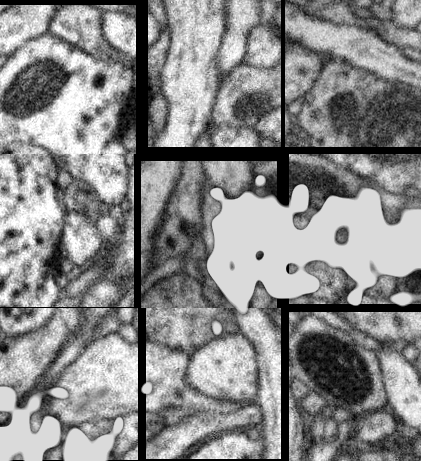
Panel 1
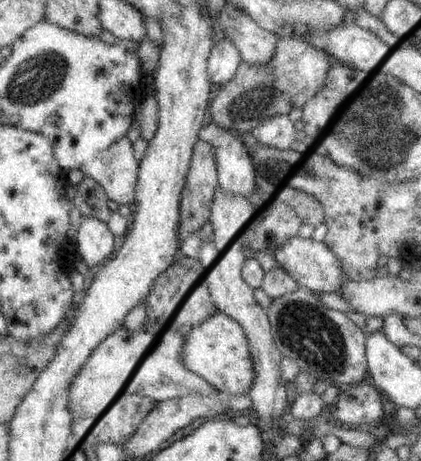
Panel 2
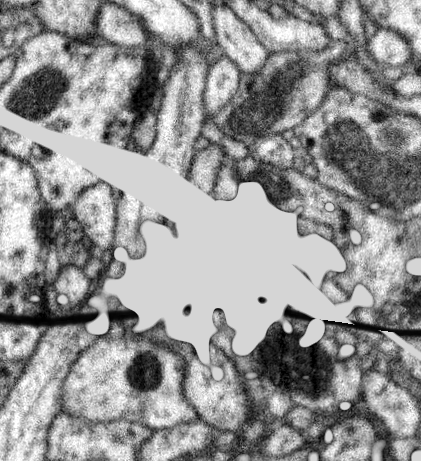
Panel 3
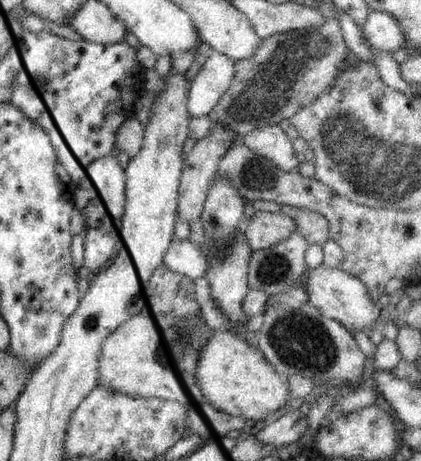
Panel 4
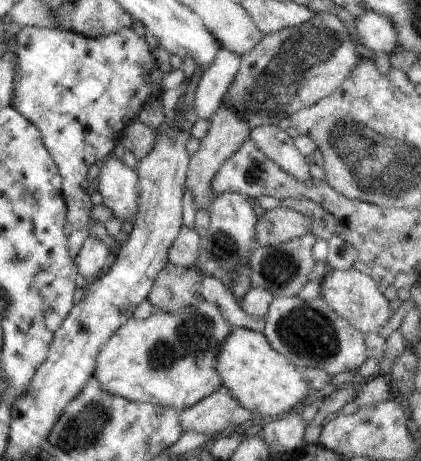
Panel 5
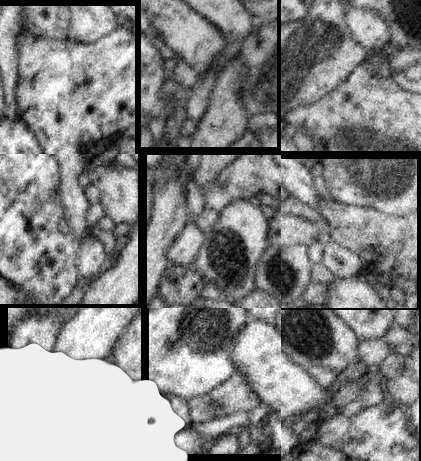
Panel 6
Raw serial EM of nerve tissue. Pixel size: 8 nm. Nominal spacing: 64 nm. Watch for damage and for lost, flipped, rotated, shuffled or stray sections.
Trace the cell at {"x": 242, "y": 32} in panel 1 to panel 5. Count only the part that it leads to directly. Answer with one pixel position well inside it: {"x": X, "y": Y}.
{"x": 214, "y": 82}

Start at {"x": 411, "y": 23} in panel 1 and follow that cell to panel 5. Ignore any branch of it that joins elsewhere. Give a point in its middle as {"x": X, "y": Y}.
{"x": 377, "y": 32}

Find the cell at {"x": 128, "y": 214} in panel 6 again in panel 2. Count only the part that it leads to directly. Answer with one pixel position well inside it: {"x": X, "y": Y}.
{"x": 115, "y": 171}

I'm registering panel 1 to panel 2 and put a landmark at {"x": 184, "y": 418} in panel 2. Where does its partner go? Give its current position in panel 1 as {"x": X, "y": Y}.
{"x": 197, "y": 433}

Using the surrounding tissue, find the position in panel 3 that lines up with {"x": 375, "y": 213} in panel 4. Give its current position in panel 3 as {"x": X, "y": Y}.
{"x": 379, "y": 223}

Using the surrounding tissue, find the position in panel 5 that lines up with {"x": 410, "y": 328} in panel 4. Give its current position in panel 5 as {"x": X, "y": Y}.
{"x": 416, "y": 325}

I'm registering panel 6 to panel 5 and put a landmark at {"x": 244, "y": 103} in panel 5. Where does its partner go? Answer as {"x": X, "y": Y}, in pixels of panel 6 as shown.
{"x": 240, "y": 96}

